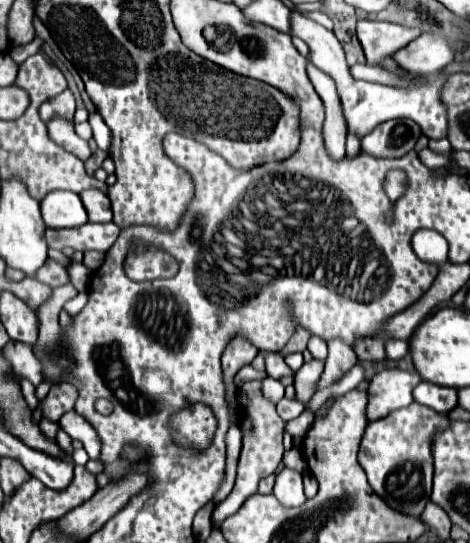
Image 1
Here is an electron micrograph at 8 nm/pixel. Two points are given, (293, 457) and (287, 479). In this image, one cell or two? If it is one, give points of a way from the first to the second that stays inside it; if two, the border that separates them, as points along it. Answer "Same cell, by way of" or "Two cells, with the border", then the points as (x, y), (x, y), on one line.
Two cells, with the border (282, 466), (286, 468), (291, 468), (292, 470), (296, 470), (296, 472), (303, 473)

